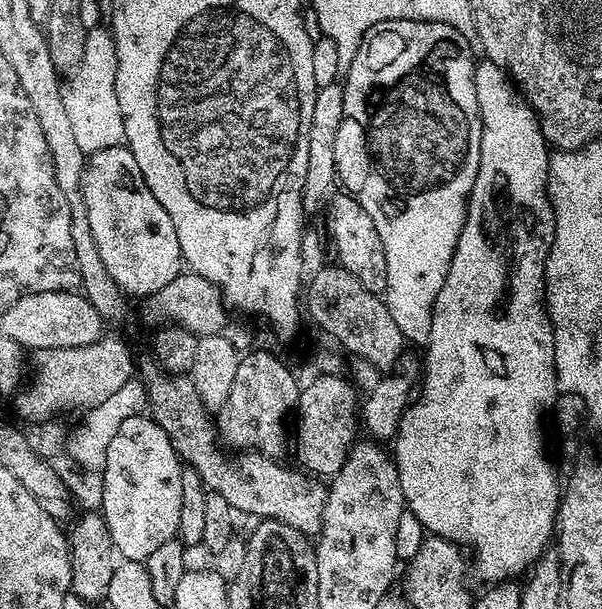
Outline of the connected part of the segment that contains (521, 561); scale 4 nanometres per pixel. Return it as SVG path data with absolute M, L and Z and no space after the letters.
M488 60L478 61L474 65L473 75L475 76L477 103L481 109L479 172L475 176L473 190L469 194L469 204L465 211L465 228L459 236L453 258L449 262L447 280L443 280L443 288L439 288L439 296L433 305L432 334L427 343L429 359L425 362L425 387L421 390L421 399L418 402L416 399L401 418L401 428L397 430L396 439L391 446L391 454L397 463L407 510L425 525L429 534L449 538L458 546L468 548L471 551L471 562L475 567L476 577L478 574L485 584L498 584L516 579L521 566L532 567L540 560L541 554L550 549L555 538L559 486L557 488L557 478L553 475L548 460L541 458L541 449L545 446L544 440L541 439L541 417L544 414L546 417L547 411L552 407L559 393L555 368L553 324L550 311L543 305L542 298L545 293L545 265L549 259L549 249L555 240L555 212L547 189L551 147L545 141L537 113L525 101L525 95L517 89L507 71L499 68L499 64Z

